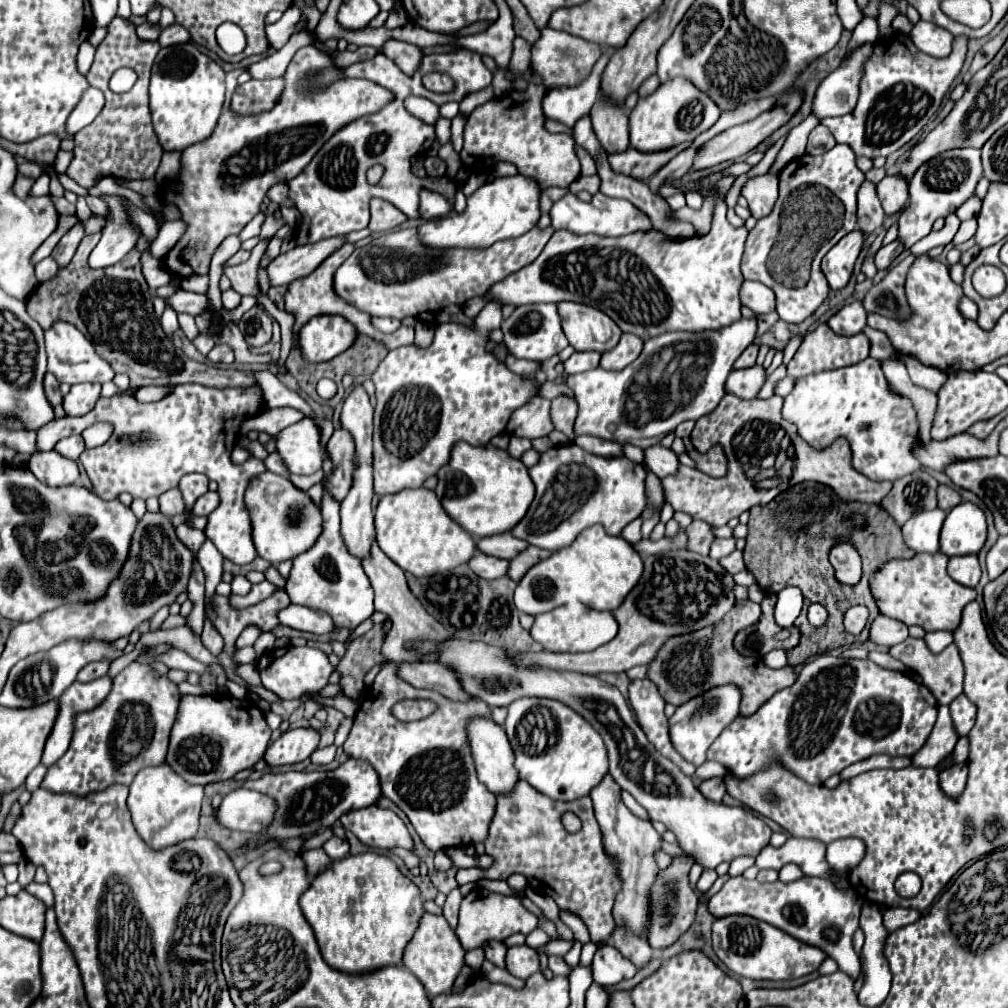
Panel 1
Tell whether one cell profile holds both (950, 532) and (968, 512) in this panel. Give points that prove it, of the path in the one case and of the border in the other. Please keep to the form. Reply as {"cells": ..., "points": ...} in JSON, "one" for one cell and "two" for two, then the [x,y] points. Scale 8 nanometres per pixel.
{"cells":"one","points":[[958,523]]}

